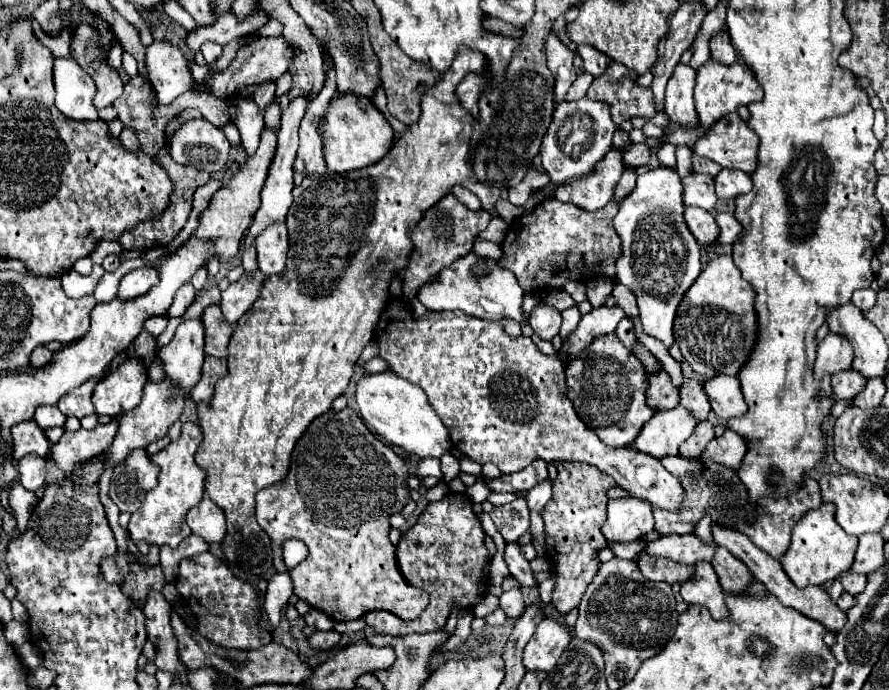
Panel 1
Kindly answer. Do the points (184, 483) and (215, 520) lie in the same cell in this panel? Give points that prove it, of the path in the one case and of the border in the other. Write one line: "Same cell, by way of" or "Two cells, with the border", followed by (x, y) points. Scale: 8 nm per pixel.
Two cells, with the border (192, 534), (191, 528), (187, 525), (186, 522), (187, 513), (193, 507), (199, 505), (199, 503), (203, 500), (203, 497), (206, 496)

